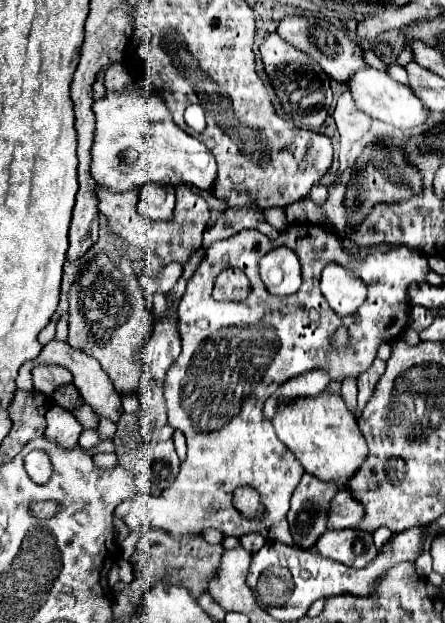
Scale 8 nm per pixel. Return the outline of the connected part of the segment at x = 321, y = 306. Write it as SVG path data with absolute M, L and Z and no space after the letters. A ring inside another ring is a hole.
M292 224L288 226L276 242L268 240L258 230L244 230L232 238L218 240L212 246L206 248L202 262L198 264L196 272L186 282L186 292L178 306L180 316L180 338L182 338L182 354L180 358L170 366L166 374L166 406L168 406L168 424L186 436L188 444L188 458L182 462L180 474L174 480L170 488L166 488L160 496L168 496L166 500L158 498L158 508L154 502L154 508L150 508L152 526L164 528L172 536L198 536L202 528L216 528L226 536L244 536L248 532L258 532L262 536L270 536L284 544L294 544L292 534L288 528L287 513L290 508L290 499L294 488L298 486L304 470L300 468L300 462L296 456L278 440L272 422L264 418L264 402L266 398L276 392L280 384L284 384L290 378L302 376L308 370L322 368L330 374L330 380L342 382L344 378L352 376L358 378L364 370L370 368L372 360L376 358L378 346L382 342L396 340L408 326L410 320L410 298L408 298L408 286L414 282L424 282L426 276L426 256L410 250L406 246L396 246L388 254L374 252L376 248L370 248L370 256L364 264L352 264L350 258L342 252L342 240L336 234L324 232L320 226L304 226L304 224ZM286 246L296 256L300 256L304 284L300 286L300 292L292 296L272 296L266 292L260 276L258 276L258 260L268 254L274 248ZM328 264L340 264L352 270L368 288L366 302L354 312L354 316L340 318L326 302L326 298L320 292L320 276L324 266ZM238 266L250 280L250 296L244 302L216 302L212 298L212 288L216 276L228 268ZM338 326L346 326L354 334L354 342L336 348L330 340L332 334L338 330ZM238 486L252 486L257 488L261 496L261 518L244 518L234 506L232 506L232 494ZM278 488L284 488L283 497L279 495Z

